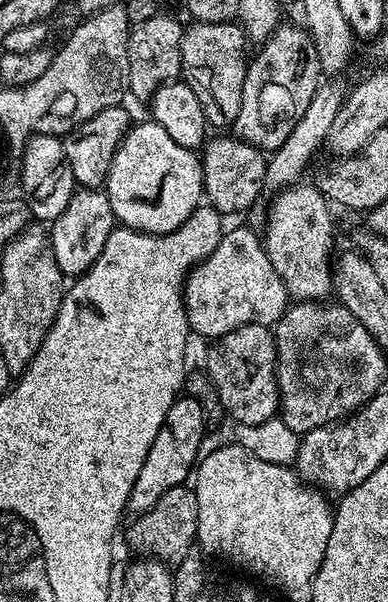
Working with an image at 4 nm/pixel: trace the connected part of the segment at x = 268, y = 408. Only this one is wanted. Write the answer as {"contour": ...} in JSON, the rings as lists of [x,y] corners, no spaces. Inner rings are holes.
{"contour":[[[251,323],[220,336],[209,347],[206,372],[216,387],[223,414],[246,426],[258,426],[273,418],[280,406],[273,332],[261,323]]]}

